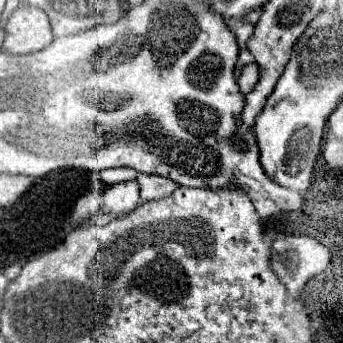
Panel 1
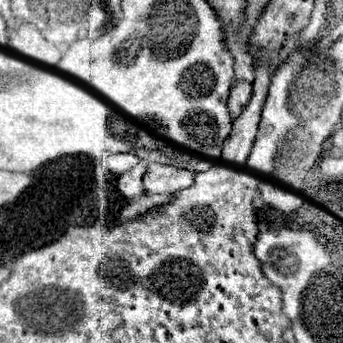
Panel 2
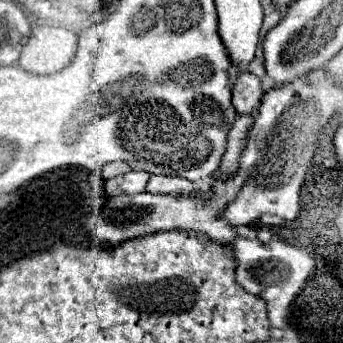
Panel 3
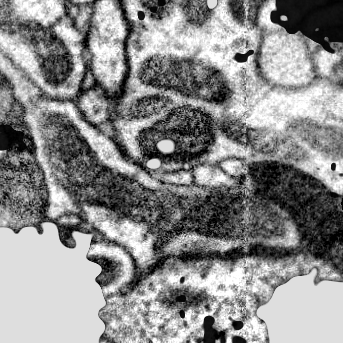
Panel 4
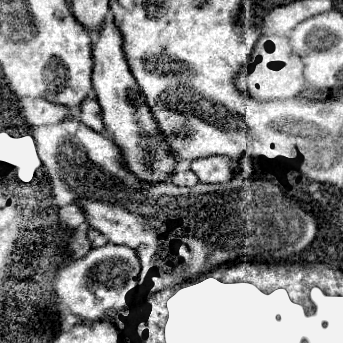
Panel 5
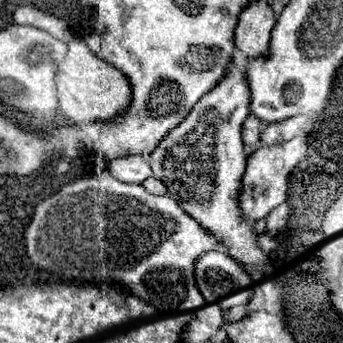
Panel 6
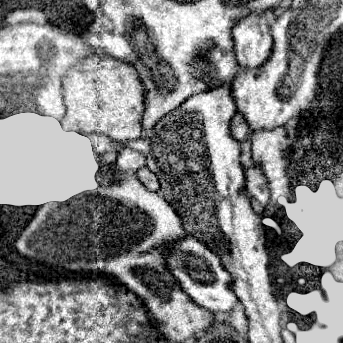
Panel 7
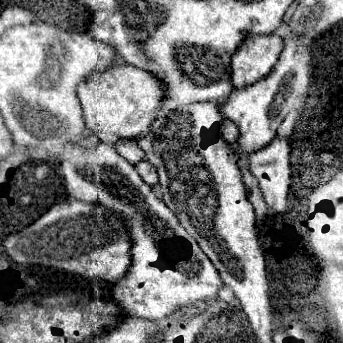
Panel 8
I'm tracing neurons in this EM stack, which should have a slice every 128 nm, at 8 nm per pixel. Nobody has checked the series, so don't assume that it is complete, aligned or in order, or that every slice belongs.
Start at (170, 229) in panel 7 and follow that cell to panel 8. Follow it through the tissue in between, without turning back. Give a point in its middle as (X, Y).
(80, 238)

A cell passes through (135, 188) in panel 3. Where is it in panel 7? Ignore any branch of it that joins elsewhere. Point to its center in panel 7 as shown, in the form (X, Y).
(129, 161)

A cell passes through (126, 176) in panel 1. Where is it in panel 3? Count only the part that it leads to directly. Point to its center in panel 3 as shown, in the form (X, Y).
(114, 169)

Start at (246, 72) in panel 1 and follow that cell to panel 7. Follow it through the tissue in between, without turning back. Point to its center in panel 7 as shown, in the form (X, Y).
(240, 127)

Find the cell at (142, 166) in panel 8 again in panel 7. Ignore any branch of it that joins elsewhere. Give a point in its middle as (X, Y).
(148, 179)

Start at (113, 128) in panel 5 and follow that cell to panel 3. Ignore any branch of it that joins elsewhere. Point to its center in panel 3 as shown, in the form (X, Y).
(240, 11)

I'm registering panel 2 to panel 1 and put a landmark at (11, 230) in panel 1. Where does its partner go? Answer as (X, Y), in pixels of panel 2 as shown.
(17, 219)

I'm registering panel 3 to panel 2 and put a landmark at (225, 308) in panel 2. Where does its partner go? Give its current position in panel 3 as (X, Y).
(222, 314)

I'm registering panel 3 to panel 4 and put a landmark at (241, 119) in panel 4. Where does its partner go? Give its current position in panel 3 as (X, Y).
(101, 119)

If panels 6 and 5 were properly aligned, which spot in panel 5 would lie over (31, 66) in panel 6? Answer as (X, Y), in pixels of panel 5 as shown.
(315, 59)

